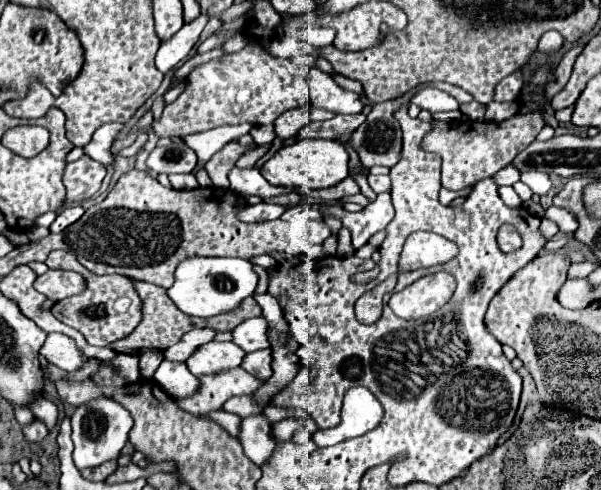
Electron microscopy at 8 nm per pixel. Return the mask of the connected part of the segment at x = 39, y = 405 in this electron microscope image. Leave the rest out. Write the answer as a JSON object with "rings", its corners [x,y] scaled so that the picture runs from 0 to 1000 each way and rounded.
{"rings":[[[58,808],[53,824],[45,833],[58,851],[68,855],[80,878],[85,878],[97,863],[97,833],[93,824],[73,808]]]}

